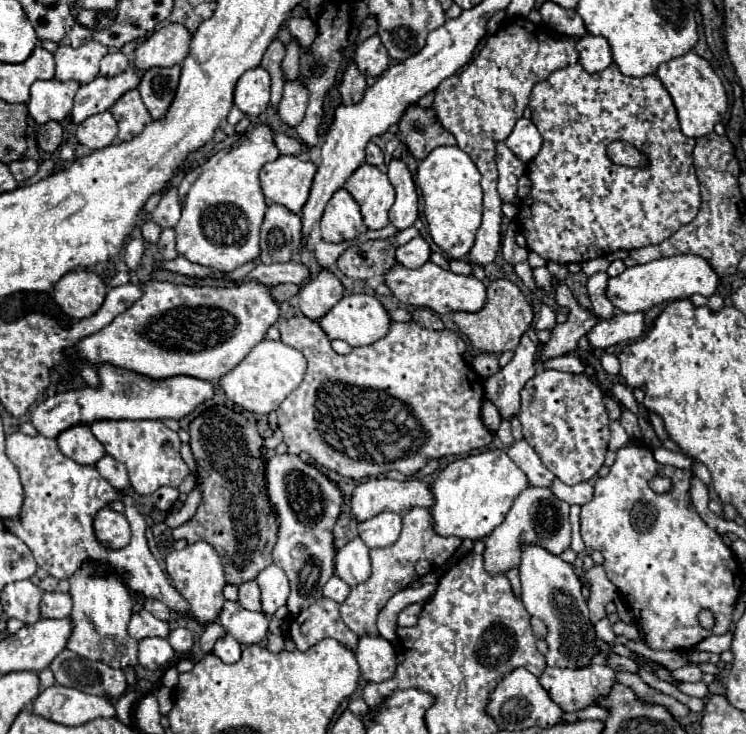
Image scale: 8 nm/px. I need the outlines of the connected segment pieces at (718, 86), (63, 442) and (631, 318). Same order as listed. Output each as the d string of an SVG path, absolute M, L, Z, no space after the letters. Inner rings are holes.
M687 52L681 58L673 58L661 64L657 70L657 76L673 98L673 104L679 116L679 124L681 124L681 132L689 138L711 134L715 124L721 122L723 114L727 112L727 94L725 94L725 88L719 76L709 66L709 62L697 56L695 52Z
M75 424L63 430L57 436L57 442L61 452L79 464L93 466L101 456L105 456L105 448L93 438L93 432L87 424Z
M619 312L617 316L593 326L585 334L585 338L589 340L593 350L605 350L607 346L635 340L641 334L643 334L643 314L641 312L635 312L635 314Z

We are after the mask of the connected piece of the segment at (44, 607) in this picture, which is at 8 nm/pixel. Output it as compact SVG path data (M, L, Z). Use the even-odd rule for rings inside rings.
M45 592L41 600L41 614L45 618L67 618L73 608L73 598L67 592Z

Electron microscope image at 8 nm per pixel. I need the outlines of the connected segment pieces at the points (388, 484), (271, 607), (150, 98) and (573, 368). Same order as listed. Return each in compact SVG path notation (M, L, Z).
M371 478L355 486L349 514L357 522L369 520L381 512L407 512L413 506L429 508L433 504L429 486L417 478L409 478L405 482L389 480L389 478Z
M271 564L259 572L257 584L261 588L263 612L273 616L275 610L285 606L289 598L289 578L285 578L285 572L279 566Z
M181 66L151 68L143 74L139 92L141 92L143 104L147 106L153 120L165 118L165 114L175 98L175 92L177 92L179 76L181 76Z
M557 356L549 358L543 362L545 370L561 370L561 372L571 372L571 374L583 374L583 364L575 356Z

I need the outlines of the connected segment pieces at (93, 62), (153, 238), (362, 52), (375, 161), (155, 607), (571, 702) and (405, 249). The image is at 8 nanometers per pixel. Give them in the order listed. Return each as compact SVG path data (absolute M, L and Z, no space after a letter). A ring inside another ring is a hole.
M85 42L79 48L59 46L55 52L55 78L57 80L77 80L87 84L99 76L99 62L109 52L101 42Z
M147 220L143 226L141 226L141 234L147 242L157 242L159 240L159 234L161 234L161 228L153 222L153 220Z
M373 34L371 38L367 38L357 46L355 64L365 76L373 76L373 78L381 76L389 68L389 54L377 34Z
M373 142L367 144L367 158L365 158L365 162L373 164L373 166L381 166L383 164L383 152L381 152L381 148L377 144L373 144Z
M147 598L147 600L145 600L145 608L147 608L153 616L157 616L159 620L167 620L167 618L169 618L169 608L167 608L163 602L159 602L159 600Z
M589 664L583 668L545 668L539 678L551 700L563 712L575 712L593 704L615 684L615 672L607 666Z
M417 236L411 242L399 246L395 250L395 256L397 256L397 262L403 264L403 266L407 266L407 268L421 268L425 262L429 262L431 248L429 248L429 244L427 244L425 238Z

